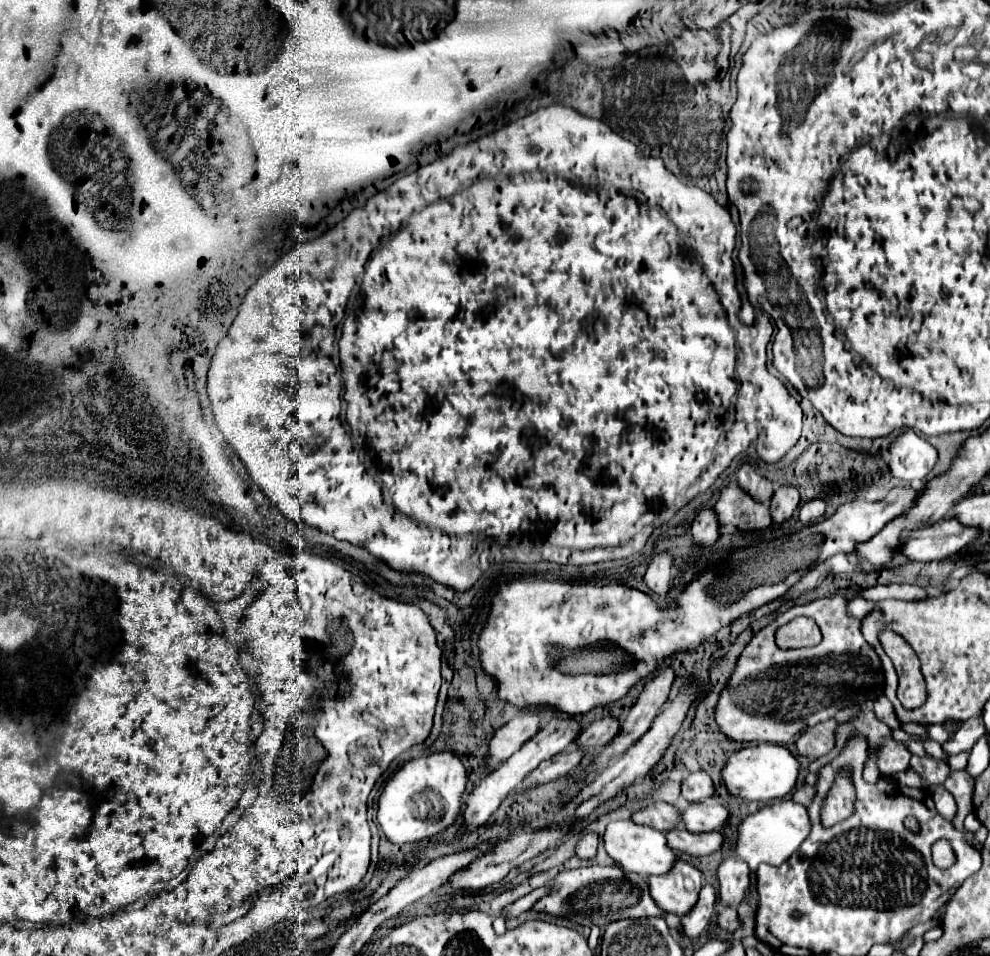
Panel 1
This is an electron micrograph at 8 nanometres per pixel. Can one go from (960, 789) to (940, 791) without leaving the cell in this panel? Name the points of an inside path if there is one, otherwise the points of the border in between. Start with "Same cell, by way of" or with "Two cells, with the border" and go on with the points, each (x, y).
Two cells, with the border (943, 784), (943, 787), (957, 801), (957, 815), (952, 821)

